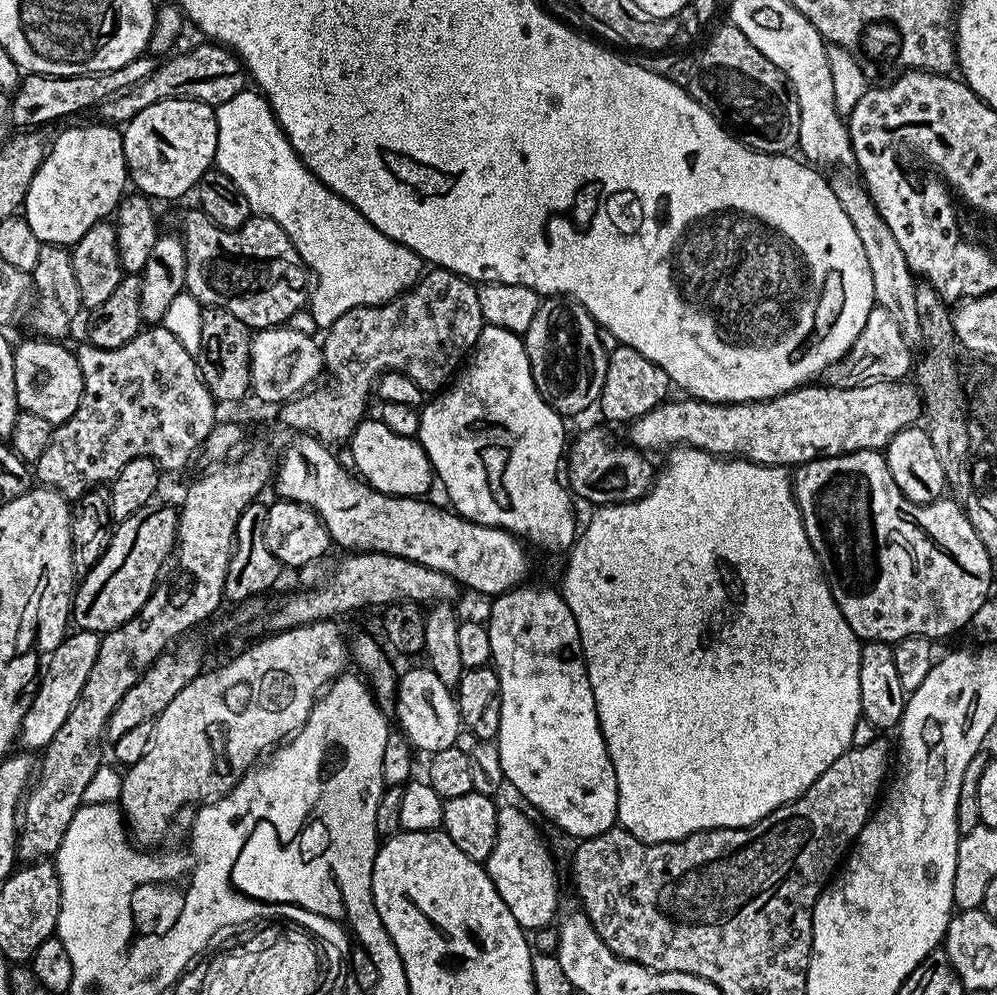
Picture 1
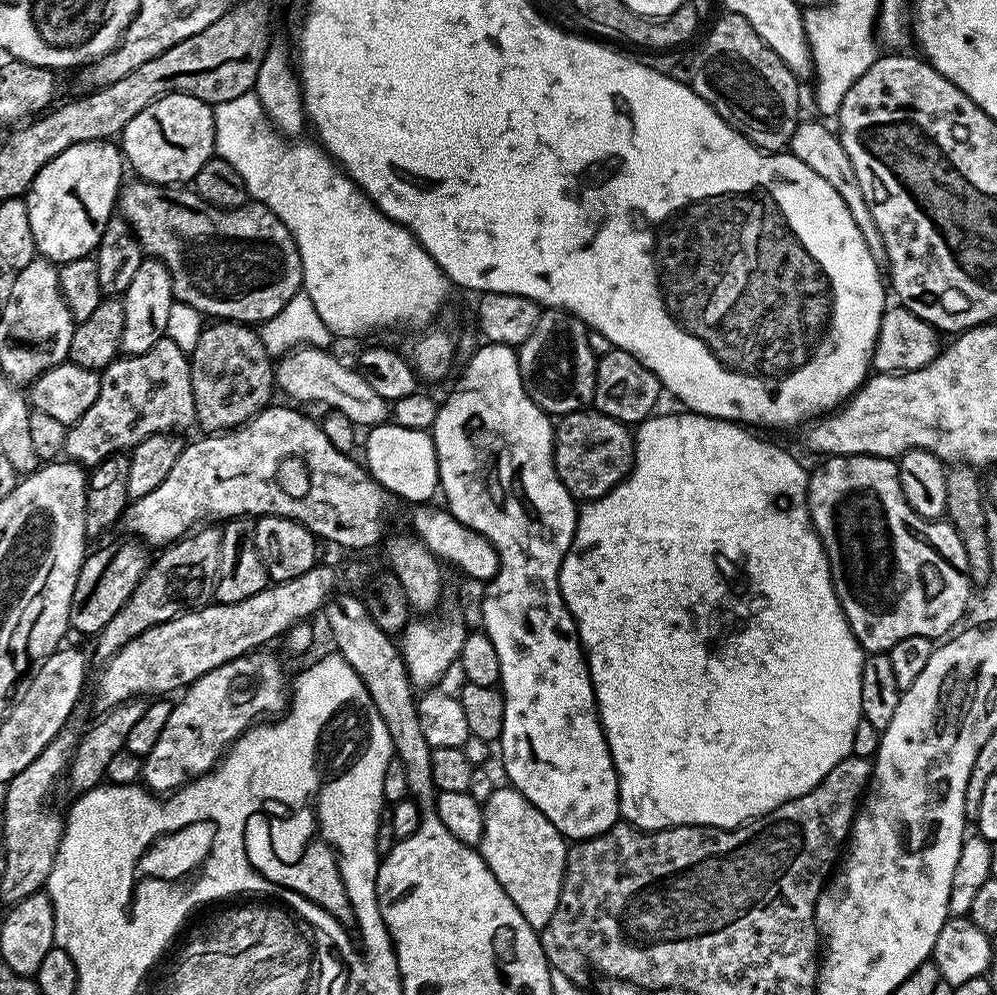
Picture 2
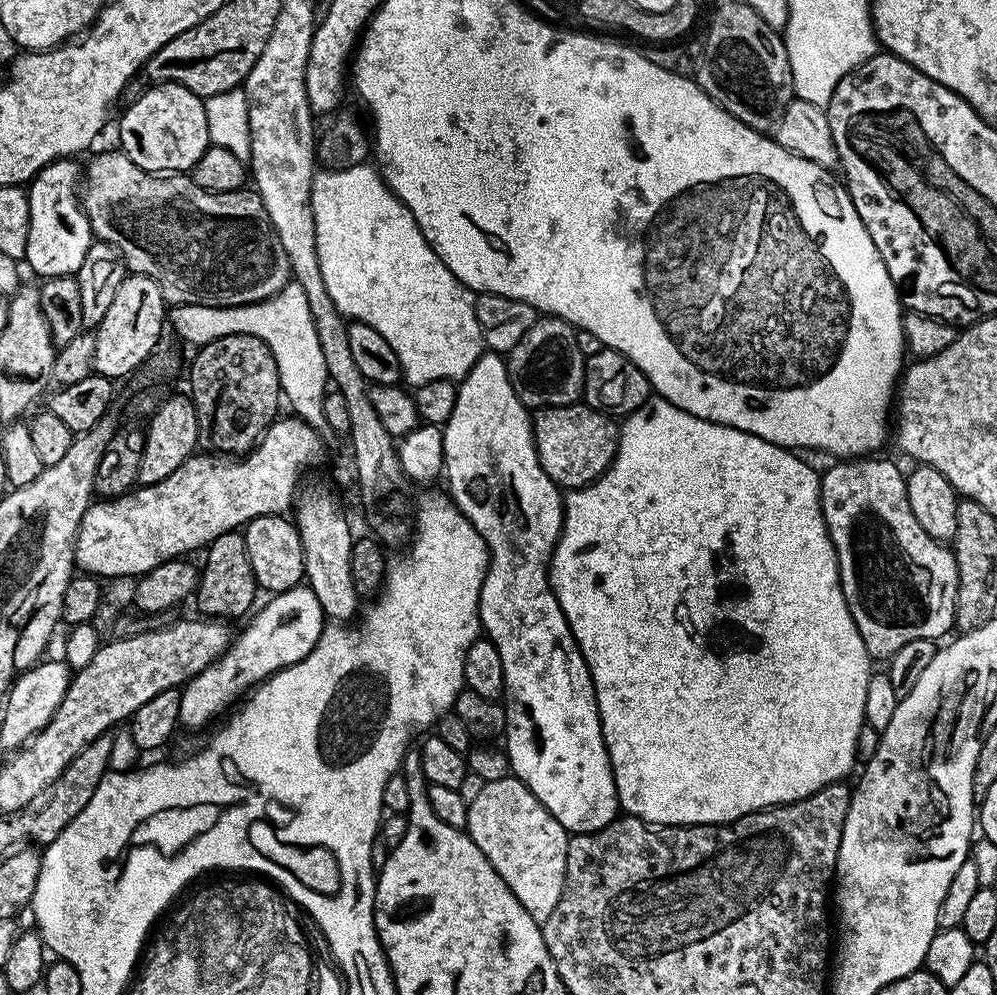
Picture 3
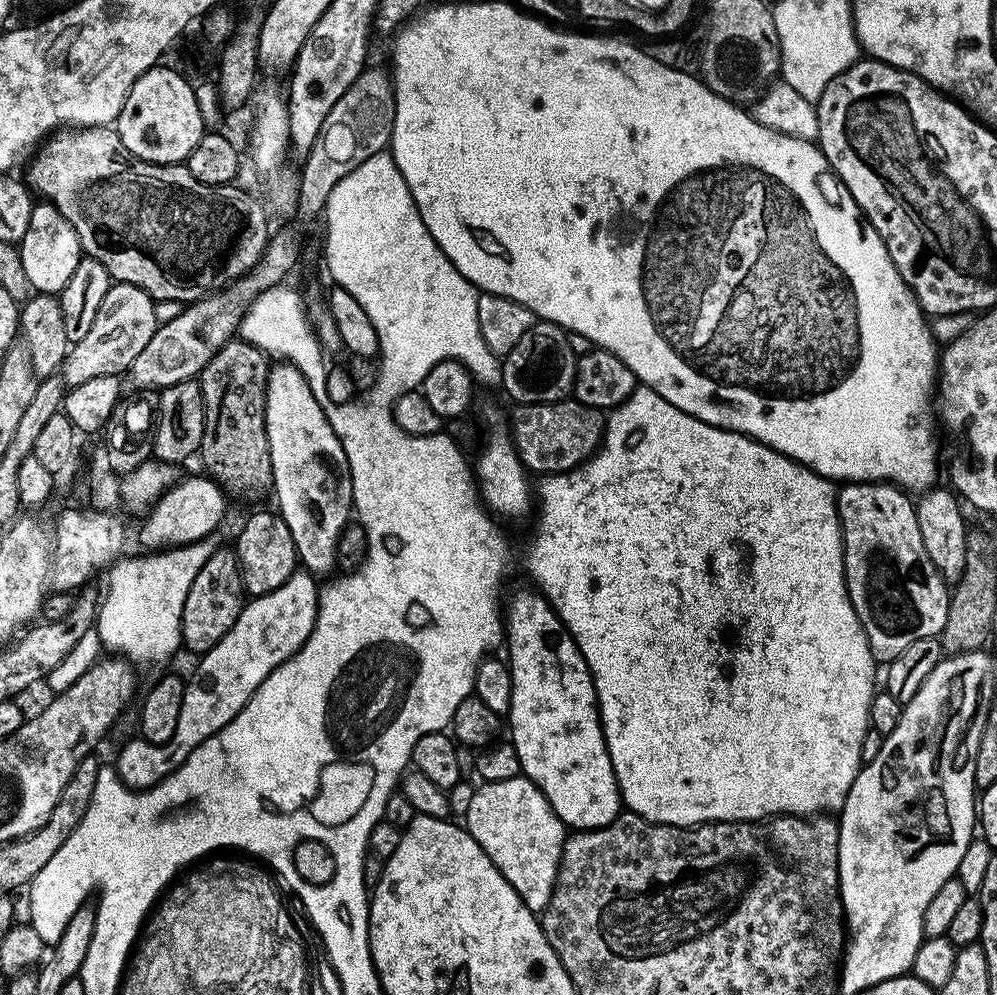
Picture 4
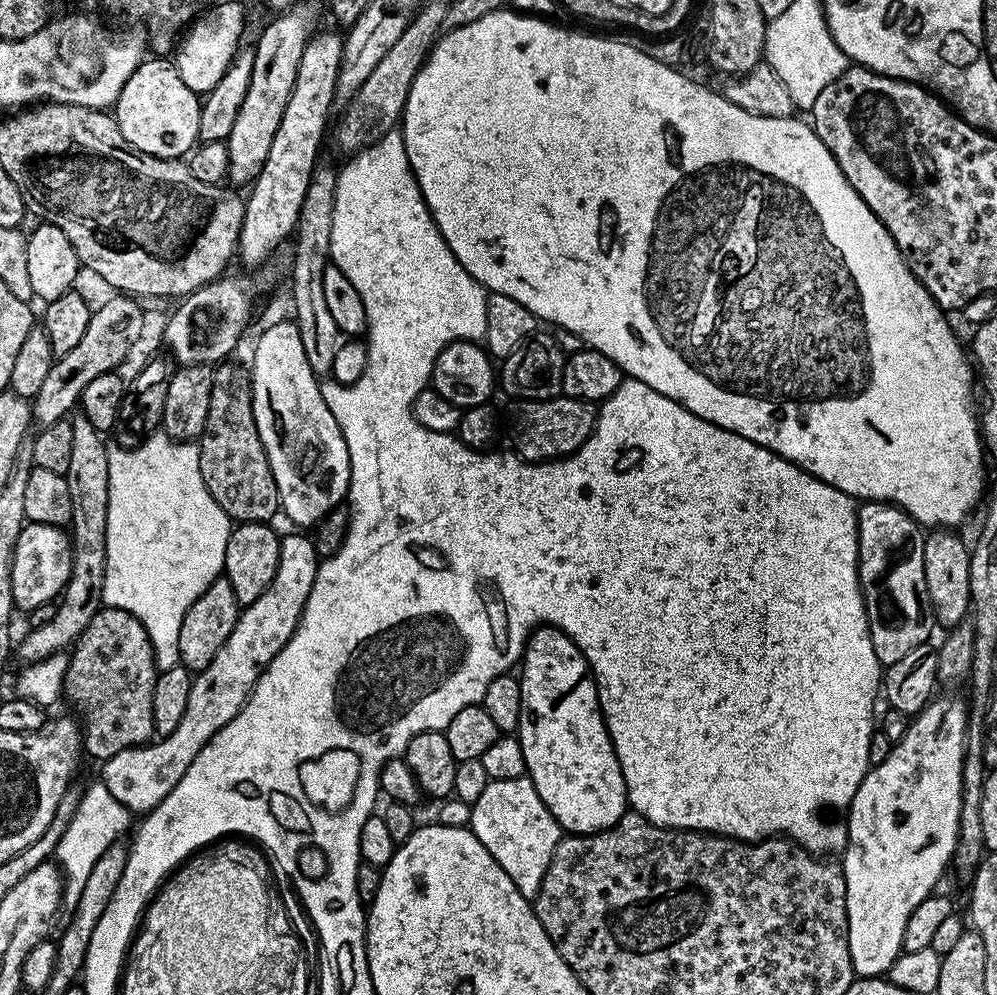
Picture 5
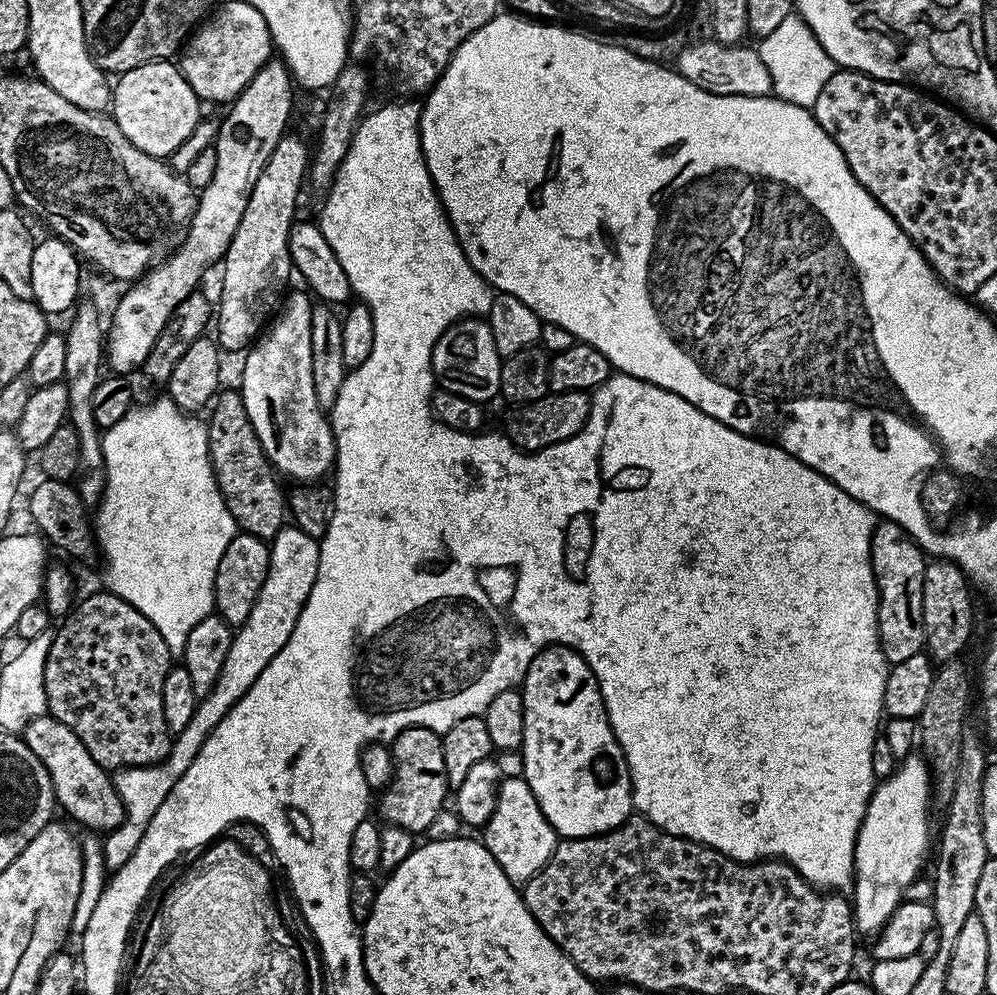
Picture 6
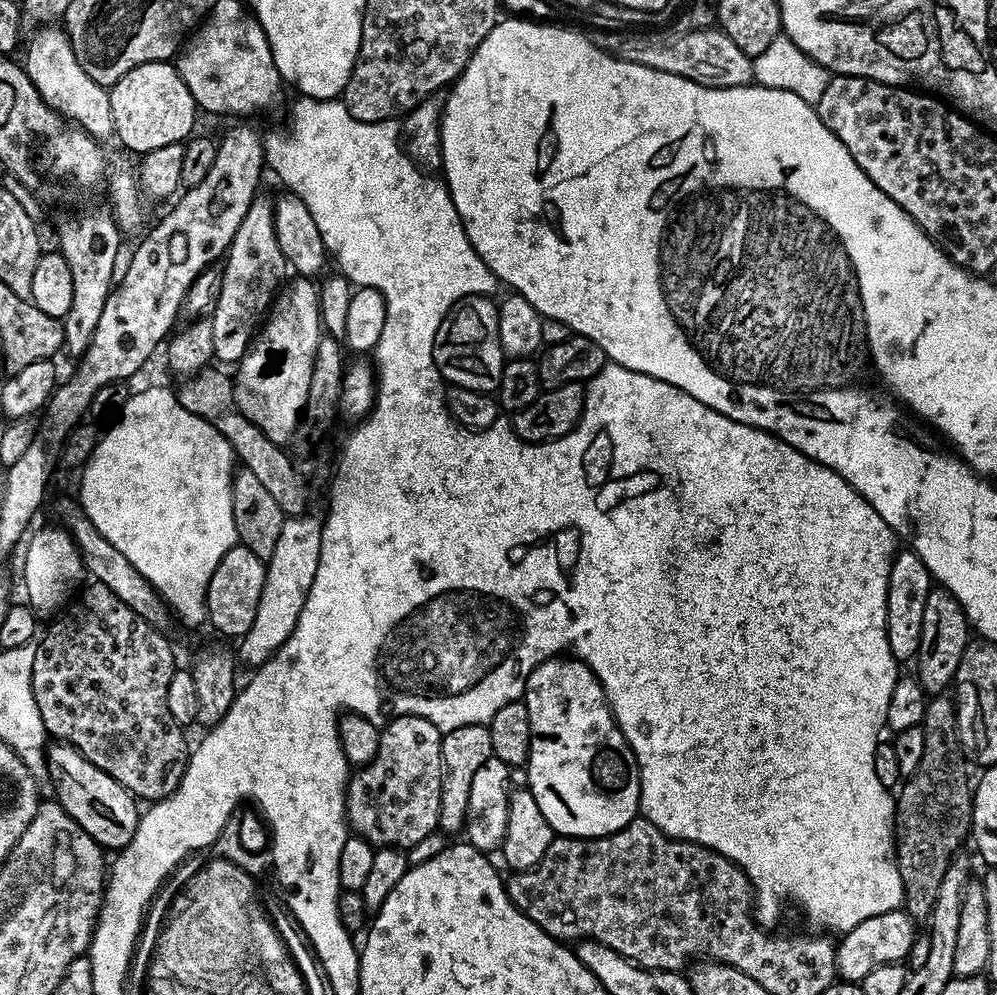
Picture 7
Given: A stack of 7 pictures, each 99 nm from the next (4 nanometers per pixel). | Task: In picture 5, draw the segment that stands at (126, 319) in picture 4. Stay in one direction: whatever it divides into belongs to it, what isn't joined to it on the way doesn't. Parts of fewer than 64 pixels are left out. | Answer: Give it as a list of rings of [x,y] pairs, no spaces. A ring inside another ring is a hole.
[[[116,294],[113,297],[113,300],[106,301],[100,309],[97,307],[93,311],[90,322],[86,326],[86,334],[82,334],[82,342],[78,342],[78,346],[74,346],[74,350],[70,350],[70,354],[59,357],[53,363],[50,374],[46,374],[46,382],[42,382],[42,390],[38,390],[36,399],[31,401],[32,419],[37,425],[45,426],[65,419],[73,411],[71,408],[77,407],[80,392],[86,390],[86,386],[90,382],[94,382],[94,378],[119,369],[121,367],[119,364],[131,354],[132,347],[139,342],[140,335],[144,332],[145,313],[133,297],[127,294]]]

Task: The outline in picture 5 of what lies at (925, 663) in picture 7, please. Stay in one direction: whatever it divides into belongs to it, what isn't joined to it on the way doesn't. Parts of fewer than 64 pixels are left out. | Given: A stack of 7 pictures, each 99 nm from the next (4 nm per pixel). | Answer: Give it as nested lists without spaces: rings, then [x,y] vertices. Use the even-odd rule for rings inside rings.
[[[932,530],[924,536],[922,562],[926,570],[926,592],[932,607],[935,623],[951,630],[969,619],[972,606],[970,594],[970,558],[969,545],[952,530]]]

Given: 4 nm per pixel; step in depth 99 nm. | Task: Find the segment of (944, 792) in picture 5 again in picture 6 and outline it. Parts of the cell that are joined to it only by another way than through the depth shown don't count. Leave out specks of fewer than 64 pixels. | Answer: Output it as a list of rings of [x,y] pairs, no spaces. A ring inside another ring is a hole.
[[[913,754],[908,757],[907,760],[899,761],[898,767],[892,775],[887,776],[885,780],[879,781],[872,789],[872,797],[868,803],[868,809],[864,815],[864,821],[860,827],[860,833],[856,836],[856,870],[854,873],[854,893],[856,892],[856,900],[854,899],[854,919],[856,922],[857,933],[864,934],[864,932],[876,932],[879,933],[887,924],[889,918],[894,914],[894,910],[905,899],[908,887],[916,880],[916,875],[924,868],[924,859],[928,856],[928,847],[933,847],[934,844],[934,830],[932,834],[932,824],[928,821],[928,799],[933,799],[934,793],[932,790],[932,778],[930,775],[930,769],[928,761],[921,758],[919,755]]]

